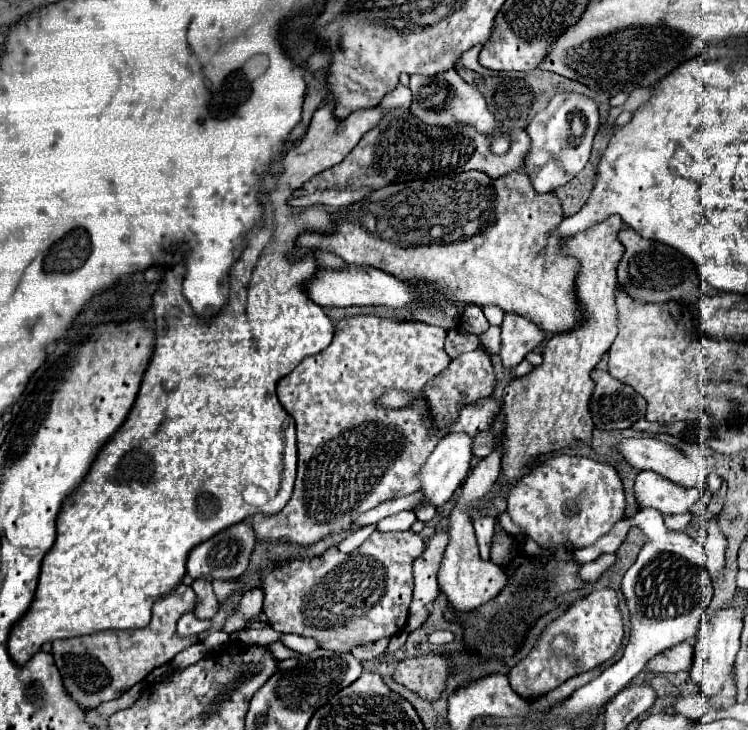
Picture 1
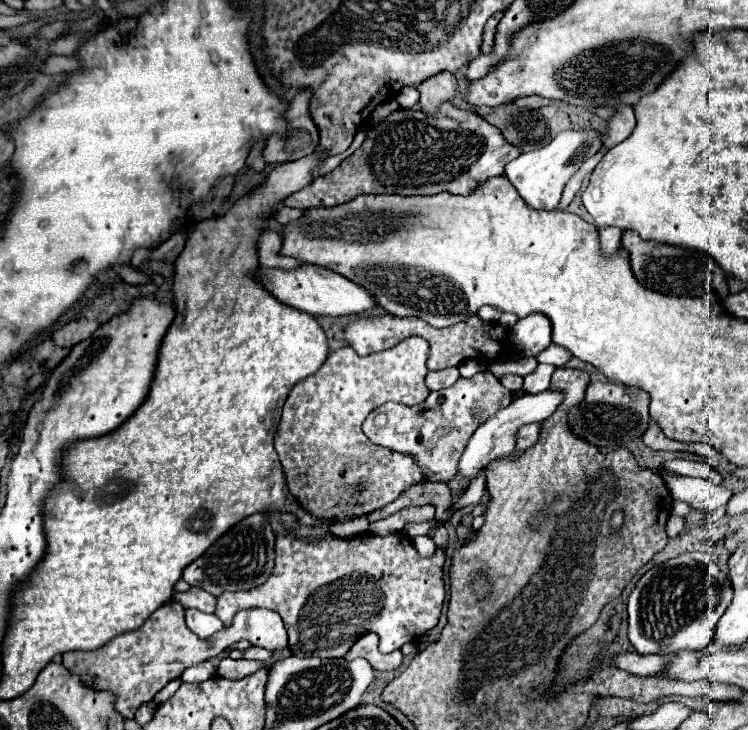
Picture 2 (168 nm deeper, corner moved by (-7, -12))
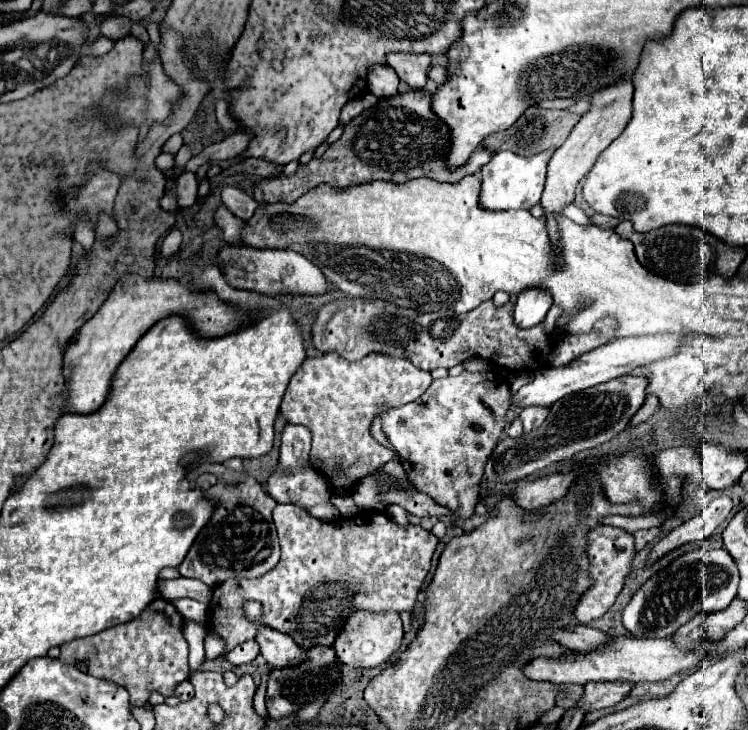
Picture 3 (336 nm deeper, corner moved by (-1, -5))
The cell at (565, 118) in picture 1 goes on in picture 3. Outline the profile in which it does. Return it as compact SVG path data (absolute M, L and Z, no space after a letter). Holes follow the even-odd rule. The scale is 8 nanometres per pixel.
M512 151L494 153L494 157L480 171L482 173L480 205L484 205L484 209L508 211L508 209L530 209L536 203L540 203L544 179L546 179L546 165L550 157L552 151L544 151L534 157L520 157Z

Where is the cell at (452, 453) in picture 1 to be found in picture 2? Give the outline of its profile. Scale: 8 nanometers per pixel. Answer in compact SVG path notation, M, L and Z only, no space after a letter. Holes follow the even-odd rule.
M544 390L540 394L524 394L516 400L510 402L510 406L502 408L502 412L498 412L496 416L488 418L476 432L474 436L470 438L460 462L458 462L458 474L456 478L462 478L462 484L468 486L478 474L482 468L486 468L488 462L508 454L508 452L514 452L514 438L516 438L516 430L518 426L522 424L530 424L530 422L542 422L550 416L550 412L554 412L558 408L558 404L562 402L562 396L558 392L552 392L552 390Z

